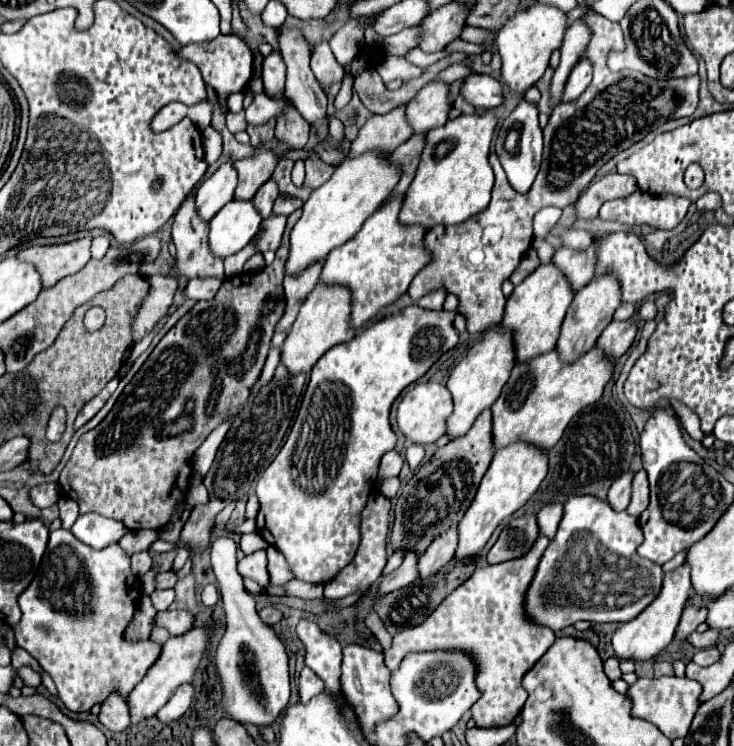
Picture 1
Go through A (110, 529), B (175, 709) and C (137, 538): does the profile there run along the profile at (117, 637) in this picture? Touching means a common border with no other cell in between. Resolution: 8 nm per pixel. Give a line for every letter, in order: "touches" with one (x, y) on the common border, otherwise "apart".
A: touches (89, 545)
B: apart
C: touches (123, 549)

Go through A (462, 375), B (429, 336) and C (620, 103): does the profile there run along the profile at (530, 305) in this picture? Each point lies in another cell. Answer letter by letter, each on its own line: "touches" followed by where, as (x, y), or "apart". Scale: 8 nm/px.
A: touches (512, 339)
B: apart
C: touches (504, 311)

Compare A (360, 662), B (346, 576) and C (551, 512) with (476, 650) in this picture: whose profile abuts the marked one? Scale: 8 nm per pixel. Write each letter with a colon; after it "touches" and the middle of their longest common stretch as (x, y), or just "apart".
A: touches (384, 662)
B: apart
C: touches (545, 536)

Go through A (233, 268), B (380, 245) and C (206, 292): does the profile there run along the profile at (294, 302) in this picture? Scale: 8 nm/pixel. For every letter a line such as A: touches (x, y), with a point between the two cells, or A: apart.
A: apart
B: touches (321, 271)
C: apart

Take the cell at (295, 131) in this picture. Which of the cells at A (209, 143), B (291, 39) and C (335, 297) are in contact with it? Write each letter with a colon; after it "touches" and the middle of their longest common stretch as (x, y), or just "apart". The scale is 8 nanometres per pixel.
A: apart
B: touches (299, 112)
C: apart

